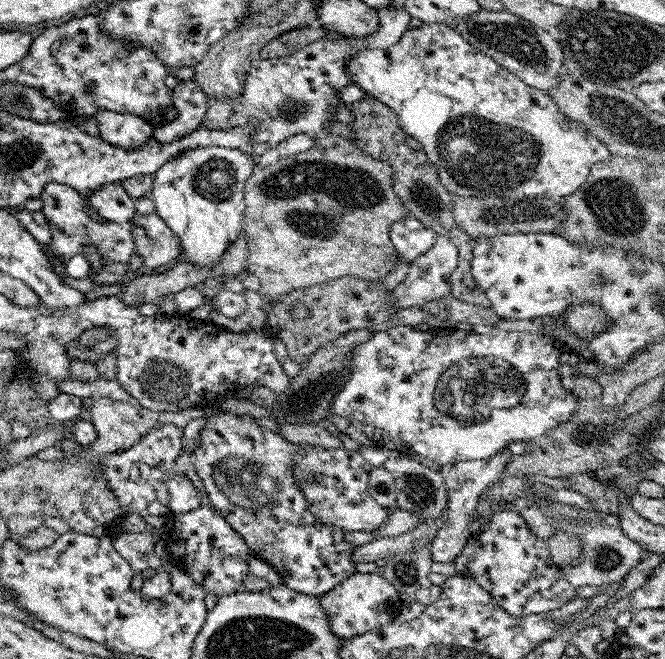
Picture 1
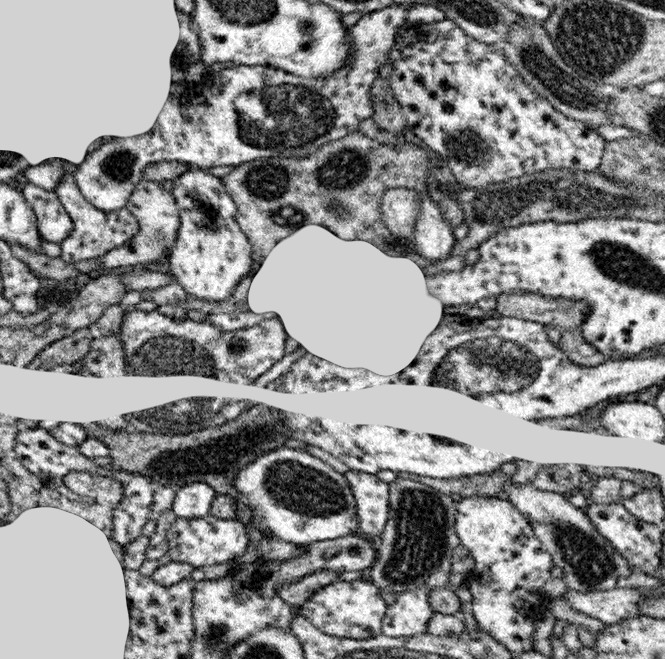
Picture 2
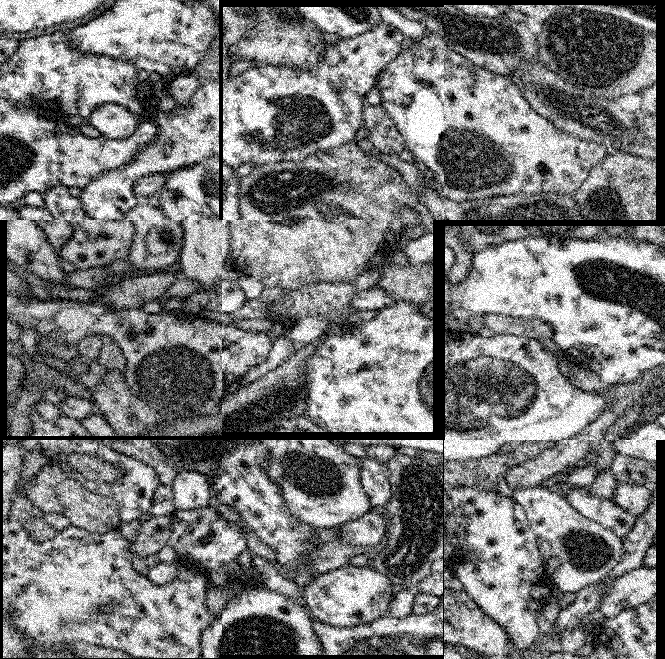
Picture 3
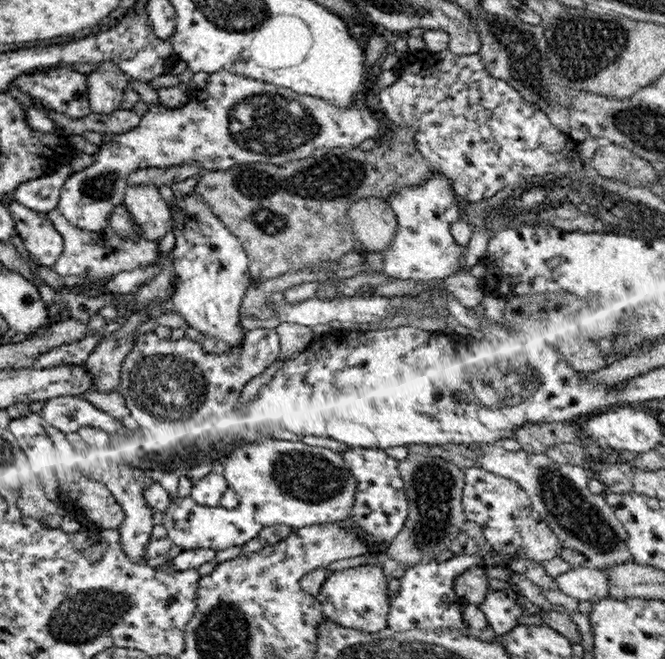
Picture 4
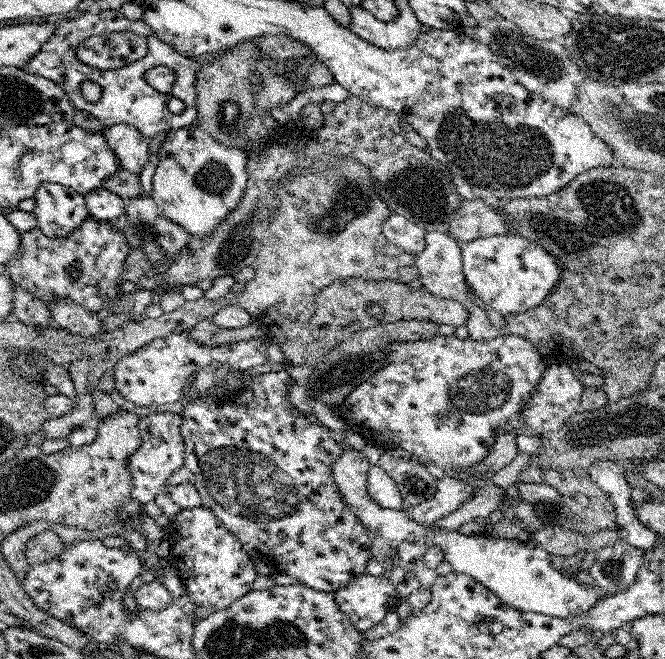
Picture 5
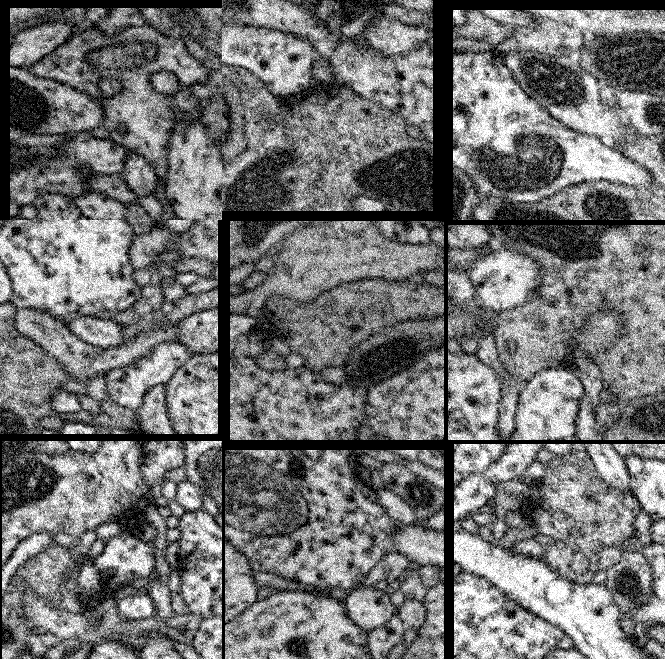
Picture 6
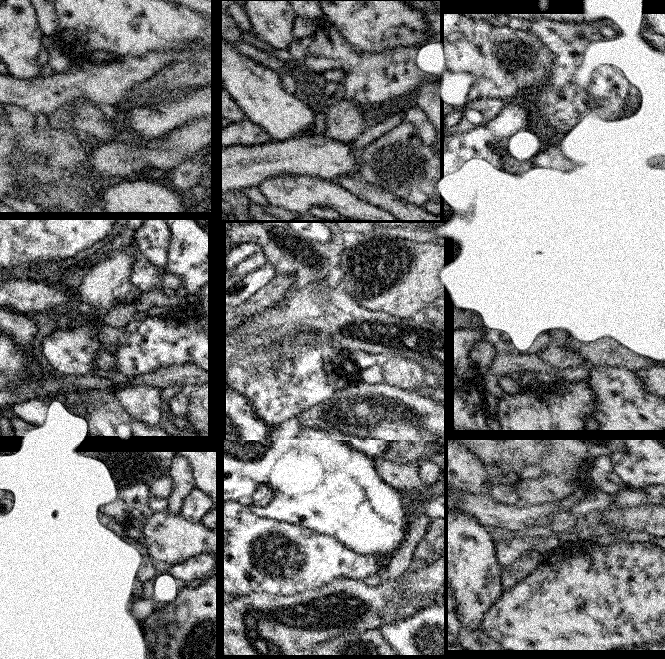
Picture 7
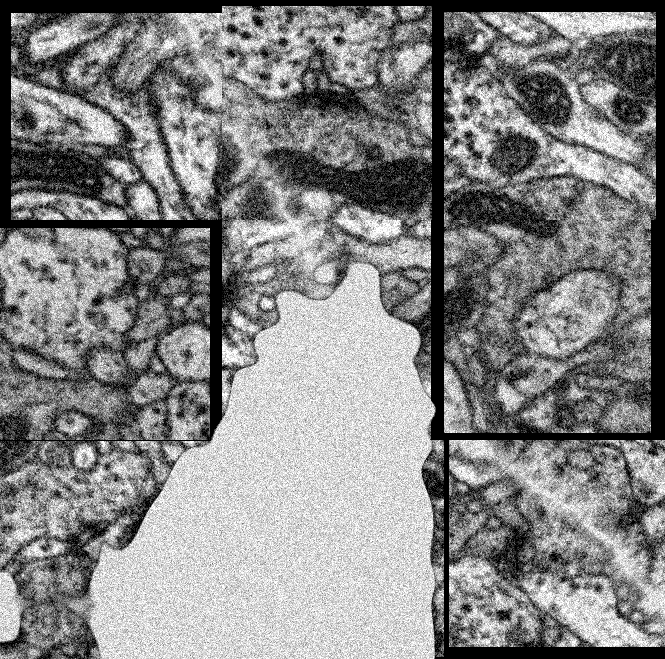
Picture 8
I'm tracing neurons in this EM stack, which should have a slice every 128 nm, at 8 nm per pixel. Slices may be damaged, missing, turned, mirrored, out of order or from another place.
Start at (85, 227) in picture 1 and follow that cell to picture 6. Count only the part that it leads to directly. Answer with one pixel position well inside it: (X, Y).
(57, 213)

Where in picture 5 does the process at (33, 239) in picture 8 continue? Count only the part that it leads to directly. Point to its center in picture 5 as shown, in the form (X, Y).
(42, 267)

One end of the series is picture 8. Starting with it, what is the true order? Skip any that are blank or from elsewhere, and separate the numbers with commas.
8, 6, 5, 1, 3, 2, 4, 7

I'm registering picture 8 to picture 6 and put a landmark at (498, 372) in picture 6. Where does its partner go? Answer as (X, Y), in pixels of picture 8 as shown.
(475, 356)

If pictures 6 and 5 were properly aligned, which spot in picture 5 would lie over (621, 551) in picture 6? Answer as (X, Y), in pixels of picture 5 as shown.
(611, 547)

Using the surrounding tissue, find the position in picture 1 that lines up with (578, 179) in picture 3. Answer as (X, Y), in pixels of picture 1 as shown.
(588, 174)

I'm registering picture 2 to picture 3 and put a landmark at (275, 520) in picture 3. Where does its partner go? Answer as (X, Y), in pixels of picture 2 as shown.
(275, 534)

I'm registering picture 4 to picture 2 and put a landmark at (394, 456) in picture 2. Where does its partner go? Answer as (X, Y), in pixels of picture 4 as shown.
(405, 432)

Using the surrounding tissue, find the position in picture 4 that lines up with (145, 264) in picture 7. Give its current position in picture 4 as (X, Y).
(150, 52)

